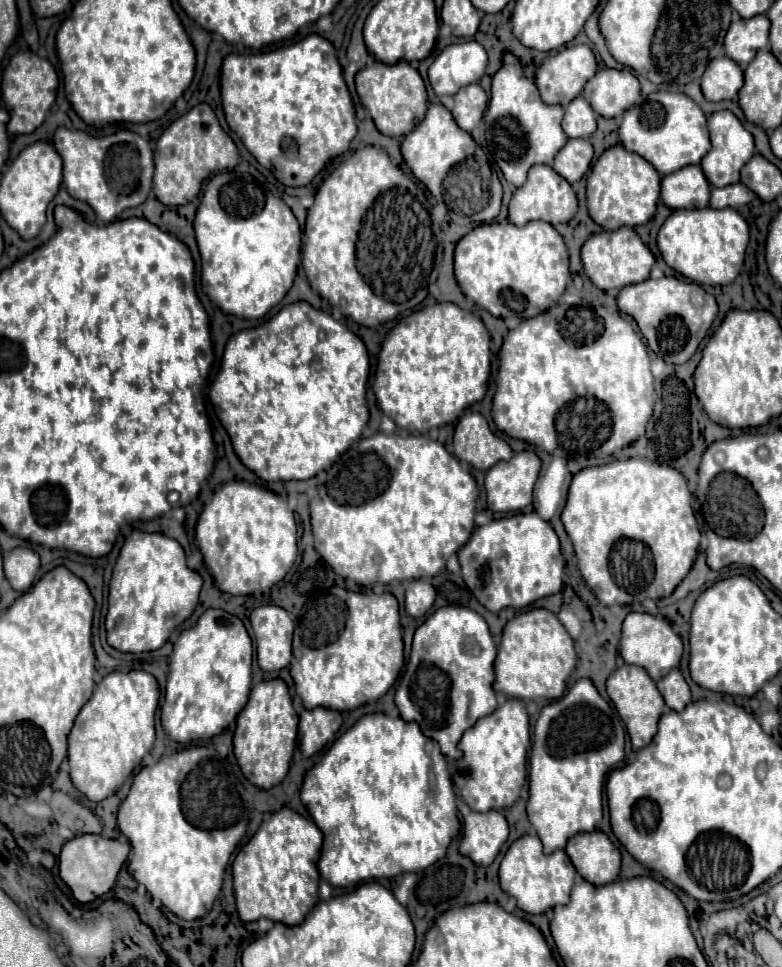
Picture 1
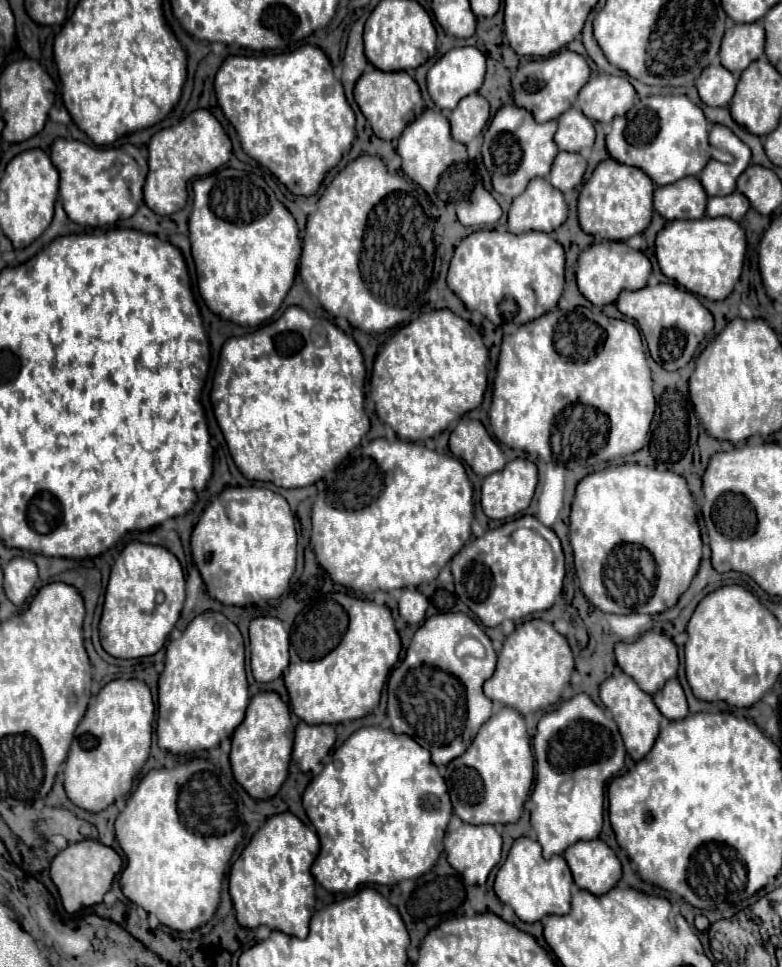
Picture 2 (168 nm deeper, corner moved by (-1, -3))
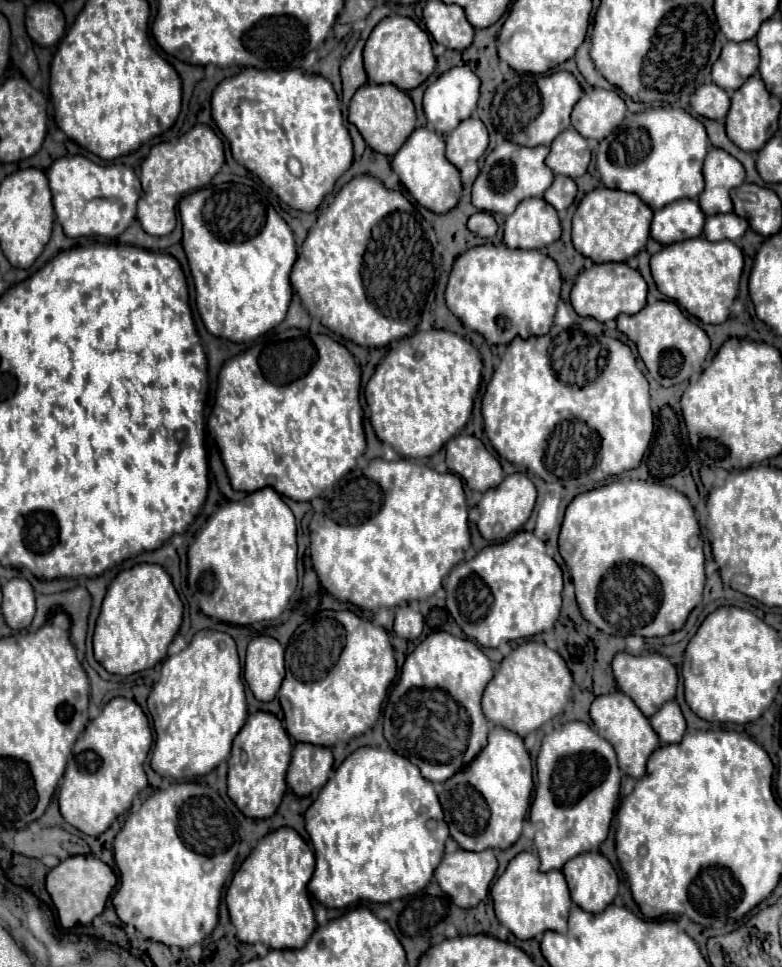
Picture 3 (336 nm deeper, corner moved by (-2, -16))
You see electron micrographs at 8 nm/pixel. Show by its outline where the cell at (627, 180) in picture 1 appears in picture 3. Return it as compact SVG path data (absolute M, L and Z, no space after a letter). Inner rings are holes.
M599 186L591 190L577 206L573 216L573 246L597 264L627 262L645 248L649 240L651 216L653 210L637 194Z

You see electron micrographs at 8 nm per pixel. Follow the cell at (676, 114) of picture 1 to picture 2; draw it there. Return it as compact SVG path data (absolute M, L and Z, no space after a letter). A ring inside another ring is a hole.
M658 95L638 101L628 113L614 119L606 133L606 149L612 159L642 169L654 185L674 183L686 175L698 175L712 159L708 145L708 121L686 95Z

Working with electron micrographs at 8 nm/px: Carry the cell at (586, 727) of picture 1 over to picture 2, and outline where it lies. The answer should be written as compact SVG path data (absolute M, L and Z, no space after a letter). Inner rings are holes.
M580 693L576 695L574 699L562 703L558 709L546 713L540 723L538 723L538 733L534 735L534 757L536 757L536 783L534 783L534 791L532 791L532 801L534 801L534 809L532 809L532 827L538 835L538 843L542 845L542 851L544 851L544 857L550 859L552 855L562 855L566 851L566 847L574 845L576 841L582 841L582 839L598 839L600 831L602 831L602 823L604 823L604 789L608 785L608 781L624 767L624 757L626 757L626 751L624 751L624 743L622 743L622 737L618 733L618 727L614 723L614 719L602 711L586 693Z

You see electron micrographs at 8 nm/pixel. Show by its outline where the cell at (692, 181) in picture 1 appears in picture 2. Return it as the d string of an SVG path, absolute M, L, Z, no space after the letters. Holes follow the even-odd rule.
M684 177L666 187L656 187L654 209L668 221L700 219L706 211L706 191L696 177Z

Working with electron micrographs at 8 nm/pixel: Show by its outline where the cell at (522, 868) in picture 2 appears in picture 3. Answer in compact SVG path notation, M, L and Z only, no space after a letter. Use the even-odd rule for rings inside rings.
M519 852L509 862L507 870L491 886L491 898L499 922L519 940L537 938L545 930L567 932L567 916L573 902L565 876L561 870L551 870L547 874L539 872L539 858L533 852Z

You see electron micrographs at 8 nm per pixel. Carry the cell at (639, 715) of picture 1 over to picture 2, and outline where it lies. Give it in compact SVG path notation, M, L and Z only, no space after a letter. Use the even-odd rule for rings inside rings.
M620 673L620 675L616 675L616 677L606 679L606 681L600 685L600 699L602 699L604 707L612 713L614 721L618 723L618 731L620 731L620 735L622 735L622 741L624 741L624 747L626 747L628 755L630 755L634 761L644 759L646 753L650 751L650 747L654 745L654 739L658 737L660 719L662 719L662 713L660 713L658 707L654 705L652 697L650 697L648 693L644 693L630 675Z

